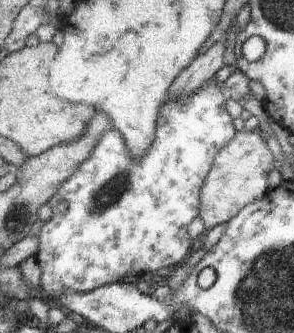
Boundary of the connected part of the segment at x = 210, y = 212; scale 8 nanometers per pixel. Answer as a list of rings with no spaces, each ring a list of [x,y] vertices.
[[[259,130],[237,131],[234,137],[217,153],[213,161],[211,170],[206,176],[205,182],[200,190],[199,216],[203,219],[204,228],[211,230],[215,225],[222,222],[229,222],[244,206],[253,201],[265,197],[268,191],[268,185],[265,176],[274,170],[273,153],[267,147],[265,135]]]

